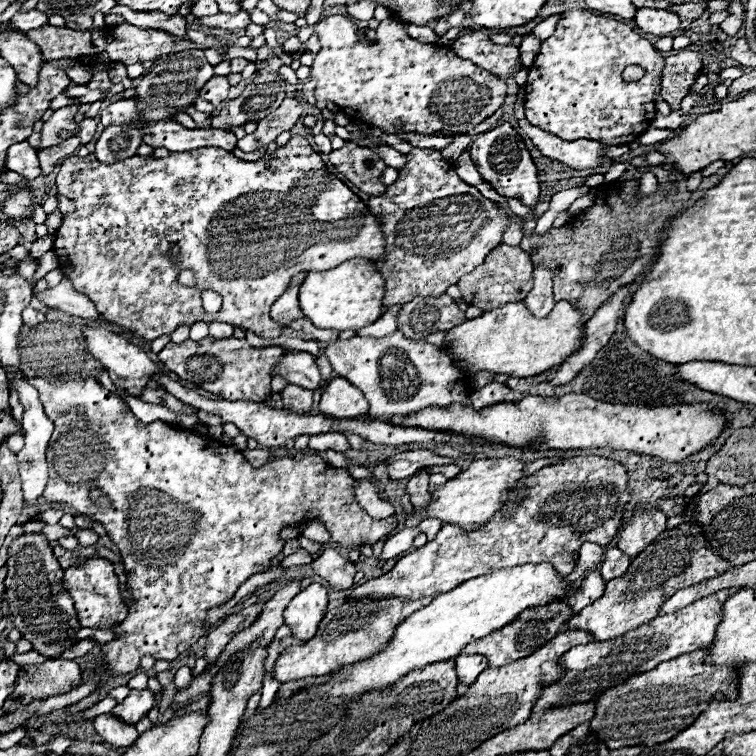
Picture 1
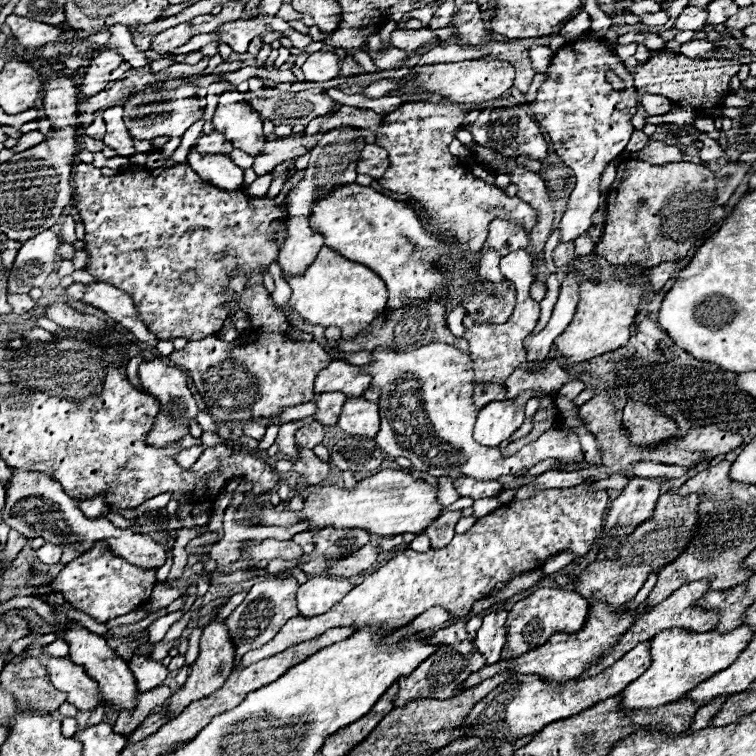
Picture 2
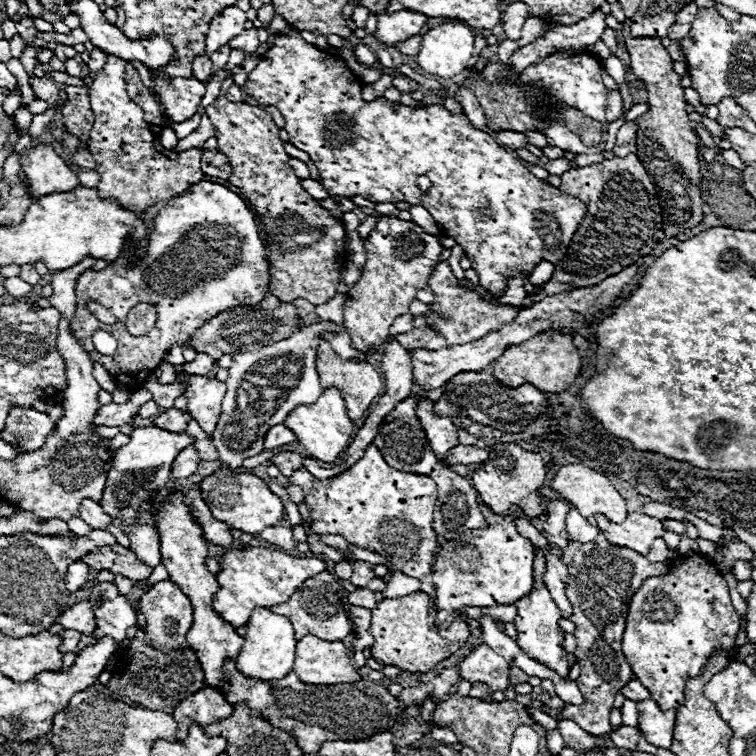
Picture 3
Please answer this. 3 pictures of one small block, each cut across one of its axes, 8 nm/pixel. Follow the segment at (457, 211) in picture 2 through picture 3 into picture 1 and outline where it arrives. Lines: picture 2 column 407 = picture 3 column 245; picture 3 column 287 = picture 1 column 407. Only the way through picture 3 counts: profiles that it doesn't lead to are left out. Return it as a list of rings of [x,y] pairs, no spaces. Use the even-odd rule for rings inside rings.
[[[412,148],[406,154],[406,166],[398,170],[394,184],[386,186],[386,192],[368,200],[370,212],[376,214],[382,232],[386,236],[386,258],[376,264],[386,280],[384,308],[402,306],[416,296],[438,296],[448,286],[456,284],[464,274],[470,274],[494,246],[502,244],[502,236],[510,226],[510,216],[492,200],[484,198],[478,188],[458,178],[452,162],[444,160],[440,150],[434,148]]]

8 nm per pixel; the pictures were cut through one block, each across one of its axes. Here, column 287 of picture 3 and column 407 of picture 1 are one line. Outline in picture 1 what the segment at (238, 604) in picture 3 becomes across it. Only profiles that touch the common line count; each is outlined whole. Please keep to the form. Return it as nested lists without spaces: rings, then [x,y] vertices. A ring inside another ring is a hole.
[[[576,456],[550,464],[532,476],[520,478],[518,484],[518,492],[524,490],[526,496],[522,500],[510,498],[506,510],[500,510],[482,528],[468,532],[456,524],[444,524],[434,540],[408,552],[390,572],[356,586],[348,600],[418,600],[422,596],[452,590],[454,586],[492,570],[520,564],[550,562],[560,576],[566,576],[574,568],[574,552],[584,542],[596,542],[600,546],[612,542],[624,520],[626,504],[630,502],[626,492],[626,468],[604,456]]]

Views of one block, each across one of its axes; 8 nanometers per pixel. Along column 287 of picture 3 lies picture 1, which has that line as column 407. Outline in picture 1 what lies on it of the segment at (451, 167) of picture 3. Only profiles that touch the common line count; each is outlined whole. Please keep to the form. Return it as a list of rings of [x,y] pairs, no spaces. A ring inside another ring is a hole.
[[[340,14],[328,16],[316,24],[318,38],[322,42],[320,52],[316,54],[314,64],[310,66],[310,78],[316,82],[316,104],[326,106],[326,102],[334,102],[340,108],[352,108],[356,112],[344,112],[354,122],[372,124],[384,128],[386,132],[396,132],[394,128],[402,128],[406,132],[416,134],[466,134],[486,118],[490,118],[506,100],[506,82],[502,78],[494,78],[494,74],[486,74],[486,70],[478,70],[472,62],[462,62],[450,48],[438,44],[422,44],[406,34],[406,30],[396,24],[394,18],[386,18],[376,28],[376,46],[368,46],[356,38],[358,26]]]

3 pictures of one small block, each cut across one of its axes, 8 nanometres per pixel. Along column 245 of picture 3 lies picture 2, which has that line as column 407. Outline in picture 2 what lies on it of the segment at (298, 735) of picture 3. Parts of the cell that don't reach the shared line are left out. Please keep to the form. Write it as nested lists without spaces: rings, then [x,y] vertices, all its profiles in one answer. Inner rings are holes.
[[[460,620],[448,628],[442,628],[434,634],[430,634],[426,638],[426,642],[430,644],[436,644],[438,650],[426,658],[412,674],[408,674],[406,678],[400,678],[398,680],[398,694],[394,698],[394,706],[404,706],[406,702],[410,700],[416,700],[416,698],[438,698],[438,700],[444,700],[444,698],[450,698],[452,694],[458,694],[458,686],[476,670],[480,670],[484,666],[484,658],[482,654],[478,654],[476,646],[474,646],[474,640],[468,640],[468,634],[466,634],[466,622]]]

